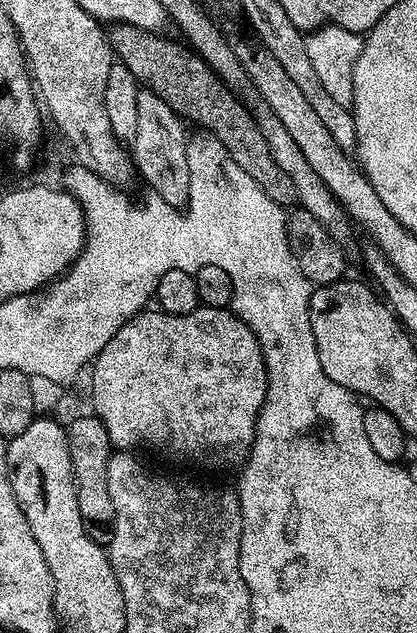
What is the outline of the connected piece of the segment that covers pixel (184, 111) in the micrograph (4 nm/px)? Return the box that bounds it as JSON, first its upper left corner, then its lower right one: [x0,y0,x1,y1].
[107,24,298,206]

